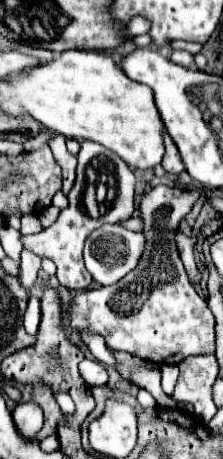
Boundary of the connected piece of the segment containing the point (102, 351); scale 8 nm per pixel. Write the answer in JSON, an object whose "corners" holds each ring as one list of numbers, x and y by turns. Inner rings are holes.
{"corners":[[84,333,82,339,84,339,86,347,90,349,90,353,92,353,92,355,102,363,102,365,106,365,106,367,114,367,116,371,120,371,120,369,118,369,118,359,116,359,114,353,106,347,106,343,104,343,104,339,102,339,100,335]]}

